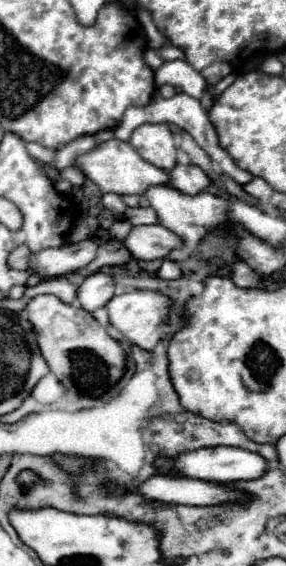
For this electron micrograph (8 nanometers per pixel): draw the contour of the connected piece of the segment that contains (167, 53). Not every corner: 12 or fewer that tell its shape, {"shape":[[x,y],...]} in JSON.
{"shape":[[172,45],[158,49],[164,61],[184,59],[186,53]]}

